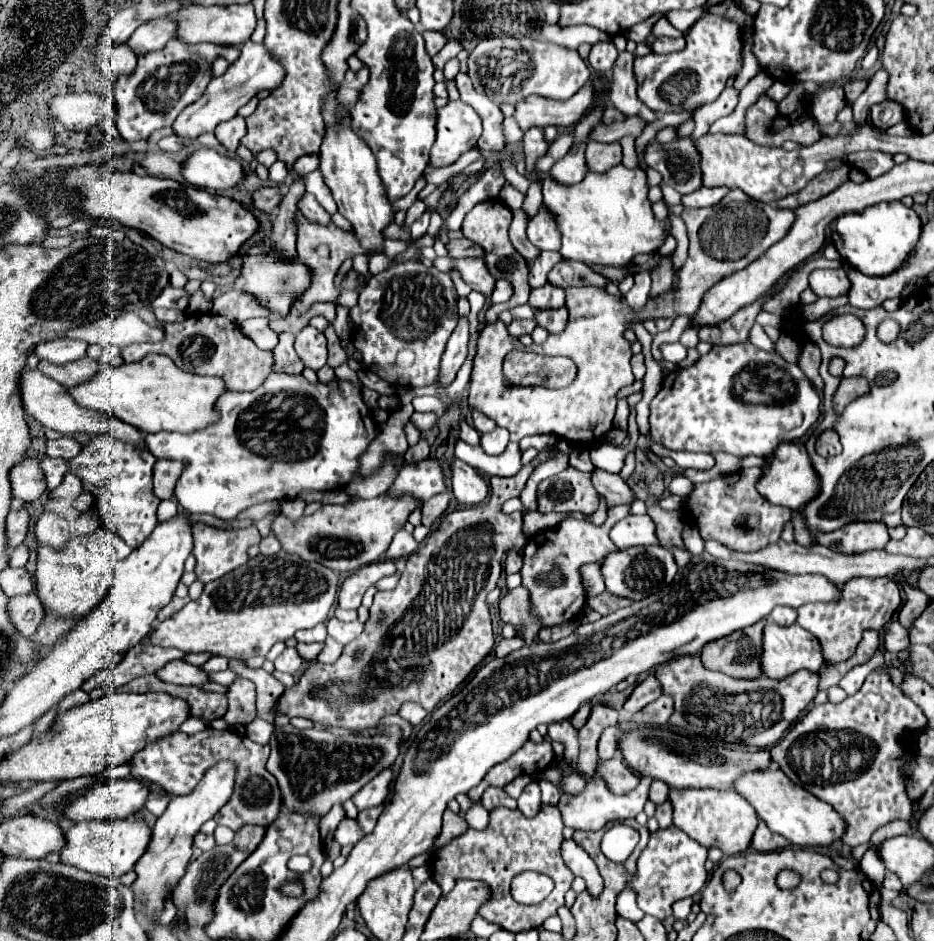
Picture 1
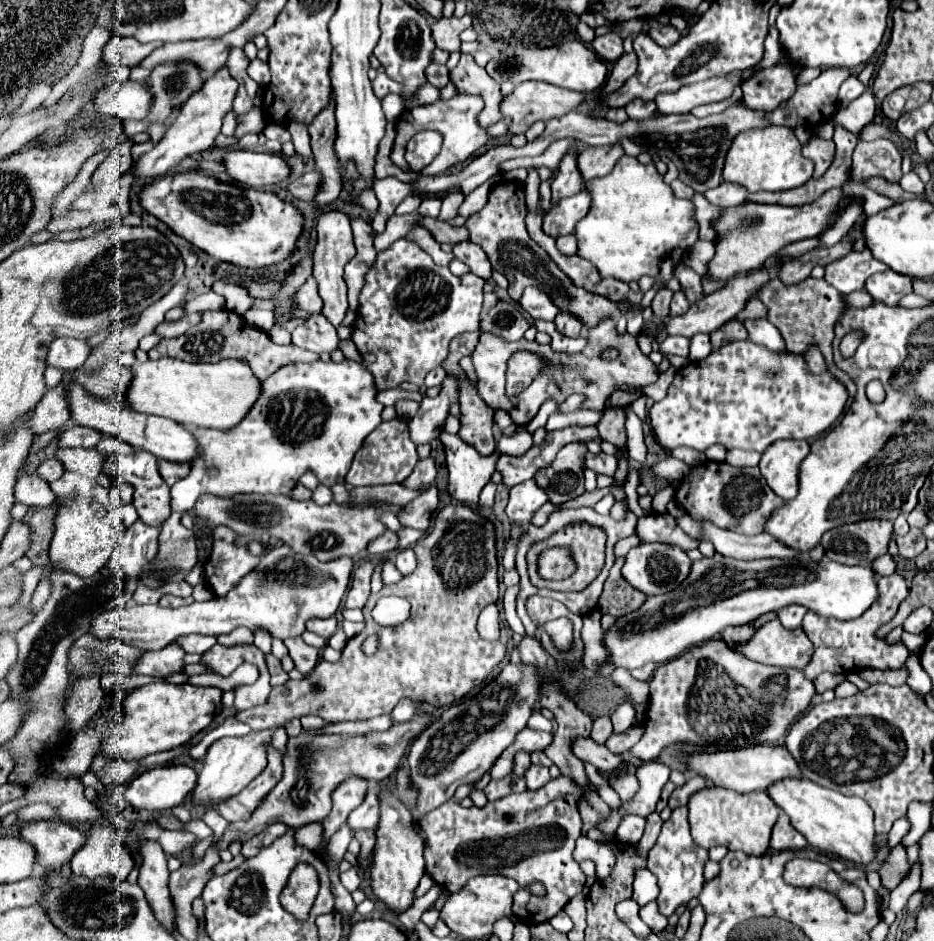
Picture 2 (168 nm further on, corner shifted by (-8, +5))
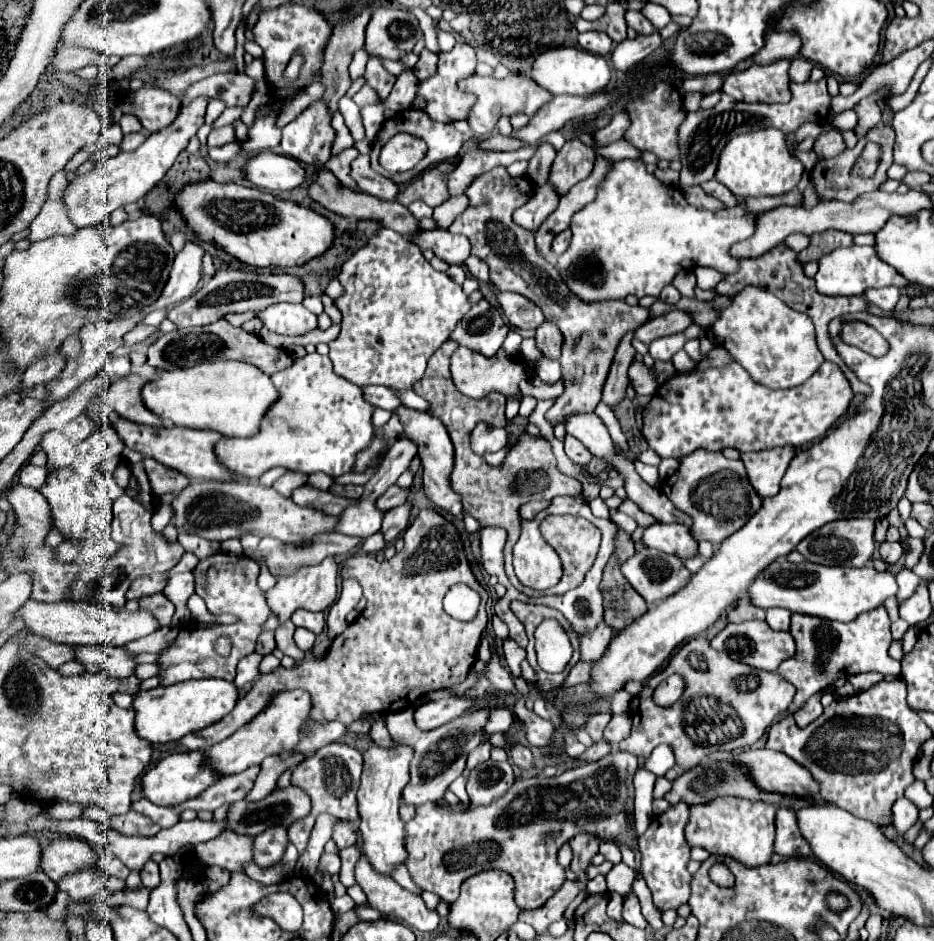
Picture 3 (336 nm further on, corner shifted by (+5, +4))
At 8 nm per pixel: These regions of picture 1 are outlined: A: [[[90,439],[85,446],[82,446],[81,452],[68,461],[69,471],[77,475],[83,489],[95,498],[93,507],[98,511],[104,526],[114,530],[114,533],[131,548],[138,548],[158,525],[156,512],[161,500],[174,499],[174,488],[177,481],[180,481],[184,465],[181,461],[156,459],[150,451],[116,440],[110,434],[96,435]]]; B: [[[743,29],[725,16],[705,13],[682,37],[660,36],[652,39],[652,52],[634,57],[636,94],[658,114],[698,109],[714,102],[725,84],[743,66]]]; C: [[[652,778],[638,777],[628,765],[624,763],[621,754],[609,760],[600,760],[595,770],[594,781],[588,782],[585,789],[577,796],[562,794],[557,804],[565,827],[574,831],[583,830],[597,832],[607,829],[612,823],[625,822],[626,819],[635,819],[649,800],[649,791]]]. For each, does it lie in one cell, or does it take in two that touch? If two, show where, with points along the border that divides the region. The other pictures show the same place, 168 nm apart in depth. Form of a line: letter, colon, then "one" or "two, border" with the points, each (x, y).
A: two, border (156, 459), (152, 469), (152, 492), (160, 500)
B: two, border (684, 36), (685, 44), (682, 49), (668, 53), (652, 52)
C: two, border (594, 777), (599, 776), (615, 794), (625, 793), (635, 787), (640, 777)

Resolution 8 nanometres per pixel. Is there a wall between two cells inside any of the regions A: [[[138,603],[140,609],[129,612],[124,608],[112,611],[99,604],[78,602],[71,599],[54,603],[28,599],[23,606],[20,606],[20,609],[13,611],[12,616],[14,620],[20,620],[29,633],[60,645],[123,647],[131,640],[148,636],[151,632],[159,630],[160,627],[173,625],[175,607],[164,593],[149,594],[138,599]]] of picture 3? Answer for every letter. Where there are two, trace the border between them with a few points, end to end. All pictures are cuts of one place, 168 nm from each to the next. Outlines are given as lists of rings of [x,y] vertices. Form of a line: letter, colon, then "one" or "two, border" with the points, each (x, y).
A: two, border (140, 609), (145, 609), (161, 626)

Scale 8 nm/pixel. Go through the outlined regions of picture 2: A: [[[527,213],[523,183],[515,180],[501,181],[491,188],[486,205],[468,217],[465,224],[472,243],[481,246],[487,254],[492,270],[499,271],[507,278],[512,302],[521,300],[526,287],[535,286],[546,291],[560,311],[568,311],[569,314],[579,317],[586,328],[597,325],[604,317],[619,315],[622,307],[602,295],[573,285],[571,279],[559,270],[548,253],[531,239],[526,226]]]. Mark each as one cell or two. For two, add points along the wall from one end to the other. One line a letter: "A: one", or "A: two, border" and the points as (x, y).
A: one

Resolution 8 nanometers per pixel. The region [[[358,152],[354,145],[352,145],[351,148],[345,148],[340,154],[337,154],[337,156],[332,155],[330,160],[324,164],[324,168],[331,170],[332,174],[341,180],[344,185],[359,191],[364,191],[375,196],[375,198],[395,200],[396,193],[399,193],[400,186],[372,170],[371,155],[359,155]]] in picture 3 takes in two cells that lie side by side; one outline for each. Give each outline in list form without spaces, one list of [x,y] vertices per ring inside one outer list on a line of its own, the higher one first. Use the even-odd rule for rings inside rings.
[[[354,145],[351,148],[345,148],[337,154],[337,156],[332,155],[330,160],[324,164],[324,168],[331,170],[332,174],[336,176],[344,185],[357,189],[356,182],[353,182],[351,177],[349,177],[351,170],[351,163],[359,156],[359,151]]]
[[[359,155],[351,163],[349,177],[357,184],[357,190],[364,191],[375,198],[395,200],[399,185],[377,174],[371,167],[371,155]]]

